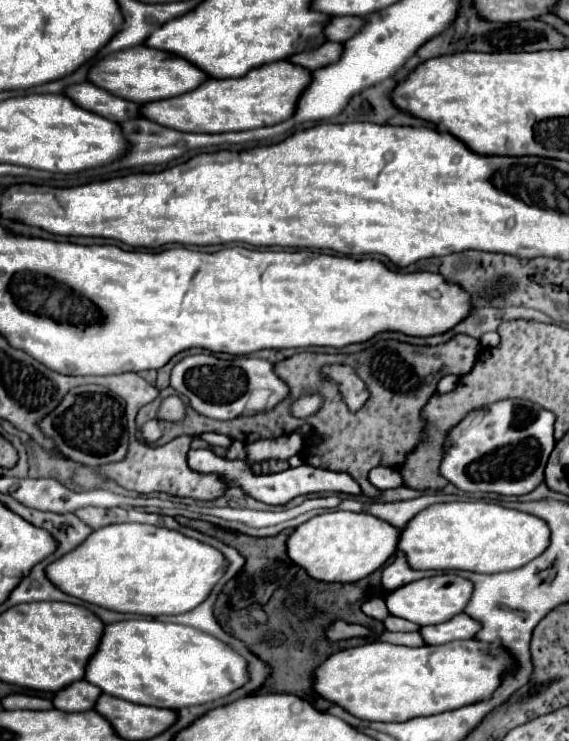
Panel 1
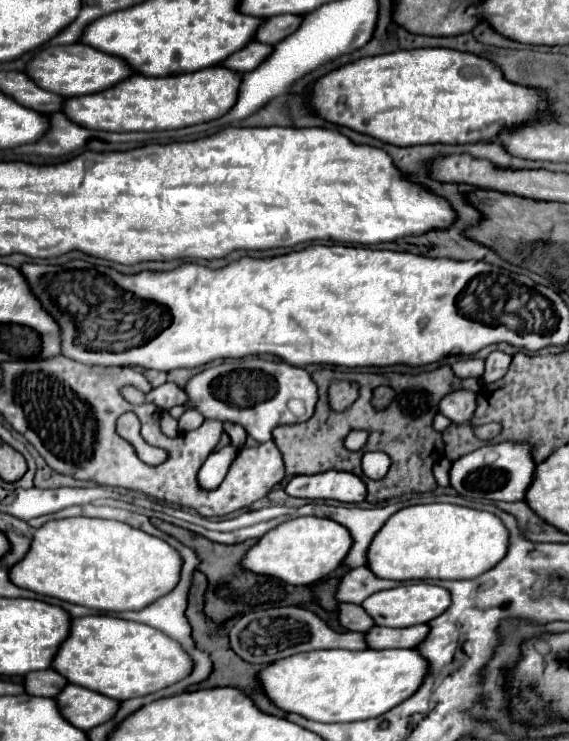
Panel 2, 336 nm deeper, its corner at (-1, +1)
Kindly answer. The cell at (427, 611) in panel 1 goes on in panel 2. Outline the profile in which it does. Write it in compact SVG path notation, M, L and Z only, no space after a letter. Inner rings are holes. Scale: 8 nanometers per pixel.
M409 584L409 586L397 586L391 590L381 590L371 594L361 606L365 612L373 618L377 626L389 626L389 628L407 628L415 624L427 624L429 620L443 614L451 604L451 596L447 590L441 590L441 586L433 584Z

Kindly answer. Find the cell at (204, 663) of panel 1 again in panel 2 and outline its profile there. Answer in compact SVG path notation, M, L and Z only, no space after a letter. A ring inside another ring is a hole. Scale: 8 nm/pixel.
M81 616L71 620L69 636L53 656L51 668L71 684L85 686L121 702L179 682L191 672L193 662L181 650L179 642L151 626L113 616Z

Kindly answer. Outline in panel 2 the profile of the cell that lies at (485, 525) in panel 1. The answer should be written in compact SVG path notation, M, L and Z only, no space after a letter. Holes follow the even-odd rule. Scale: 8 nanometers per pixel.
M419 504L419 506L407 506L401 508L397 514L393 514L385 526L375 534L373 542L367 550L367 568L379 576L395 576L393 580L465 580L479 576L487 570L491 570L505 554L507 554L509 534L507 528L501 524L499 518L491 512L473 510L465 506L455 504Z

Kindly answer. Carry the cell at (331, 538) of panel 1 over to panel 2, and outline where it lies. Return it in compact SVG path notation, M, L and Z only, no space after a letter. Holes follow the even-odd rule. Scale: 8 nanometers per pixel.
M293 518L263 534L241 560L241 568L253 574L277 578L285 584L309 586L327 578L337 566L341 566L351 544L353 540L349 538L349 530L337 522L329 522L329 518Z

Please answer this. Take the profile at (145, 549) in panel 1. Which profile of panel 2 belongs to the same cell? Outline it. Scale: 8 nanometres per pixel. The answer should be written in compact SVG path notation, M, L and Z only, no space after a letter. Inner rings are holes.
M65 518L65 520L49 520L41 528L37 528L31 548L27 556L9 570L9 580L19 588L33 590L37 594L53 596L71 604L87 606L93 610L141 610L155 602L157 598L169 594L181 572L181 556L161 538L149 536L129 524L115 520L95 520L95 518Z

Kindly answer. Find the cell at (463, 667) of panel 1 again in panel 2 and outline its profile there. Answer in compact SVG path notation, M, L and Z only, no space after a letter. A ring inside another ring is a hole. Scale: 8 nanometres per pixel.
M315 650L283 658L263 668L257 678L267 698L281 710L324 723L375 718L409 698L427 674L427 662L417 650Z

